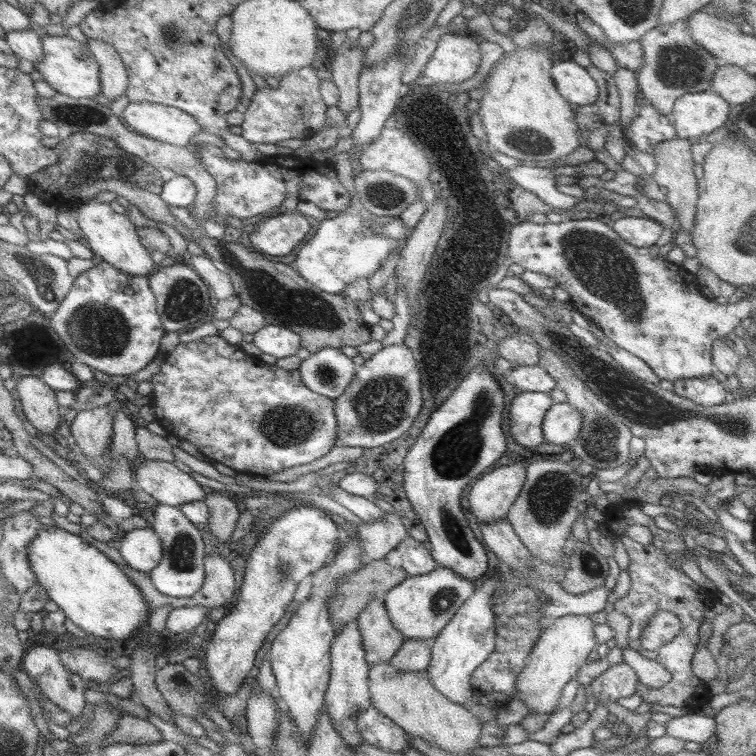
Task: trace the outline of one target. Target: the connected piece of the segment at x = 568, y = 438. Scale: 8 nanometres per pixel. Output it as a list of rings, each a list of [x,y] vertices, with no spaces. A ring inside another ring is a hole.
[[[568,402],[554,403],[544,415],[542,434],[548,444],[569,447],[582,429],[582,414]]]

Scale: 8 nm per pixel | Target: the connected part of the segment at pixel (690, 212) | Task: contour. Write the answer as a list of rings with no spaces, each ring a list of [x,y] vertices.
[[[672,138],[666,142],[656,144],[654,152],[656,170],[654,180],[660,188],[666,188],[666,202],[674,209],[679,220],[678,229],[692,234],[692,227],[696,223],[696,203],[698,202],[698,178],[694,175],[695,162],[692,159],[691,143],[688,139]]]

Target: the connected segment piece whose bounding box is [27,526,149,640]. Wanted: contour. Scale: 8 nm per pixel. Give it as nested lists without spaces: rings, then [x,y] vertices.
[[[44,527],[27,547],[28,564],[38,584],[46,590],[50,601],[71,620],[77,631],[93,634],[98,638],[124,640],[133,636],[146,621],[147,604],[138,586],[122,572],[120,565],[112,561],[96,547],[82,540],[80,535]]]

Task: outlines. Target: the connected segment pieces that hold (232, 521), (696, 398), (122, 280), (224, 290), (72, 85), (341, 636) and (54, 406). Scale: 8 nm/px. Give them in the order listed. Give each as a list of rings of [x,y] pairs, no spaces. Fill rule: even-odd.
[[[215,491],[206,495],[203,502],[210,512],[206,530],[220,543],[228,541],[240,516],[236,502]]]
[[[706,376],[702,378],[682,379],[674,383],[674,394],[692,400],[700,406],[716,406],[726,400],[728,391],[716,378]]]
[[[103,261],[74,279],[68,294],[66,294],[64,300],[60,301],[60,306],[56,308],[54,314],[50,316],[50,326],[65,342],[66,348],[72,352],[77,362],[82,362],[86,364],[86,366],[94,368],[94,370],[100,370],[100,372],[104,372],[104,374],[108,374],[109,376],[129,377],[136,374],[139,370],[142,370],[142,368],[145,368],[145,366],[148,366],[160,352],[160,342],[162,337],[166,334],[164,326],[162,326],[162,322],[160,322],[160,314],[158,314],[158,310],[156,310],[156,298],[154,298],[154,294],[152,294],[152,290],[150,290],[149,278],[146,276],[132,276],[127,273],[122,273],[119,269],[113,268],[110,264]]]
[[[193,250],[187,256],[188,266],[190,266],[200,278],[204,281],[204,284],[208,286],[210,296],[214,302],[220,300],[226,300],[230,296],[234,296],[236,291],[232,284],[232,279],[223,274],[220,270],[220,266],[217,265],[211,259],[206,258],[200,252]]]
[[[44,36],[41,38],[43,56],[34,66],[36,72],[42,74],[56,92],[72,98],[91,98],[101,92],[100,88],[100,68],[90,55],[89,49],[85,44],[73,40],[66,36]]]
[[[352,620],[340,628],[331,642],[330,653],[330,680],[324,697],[324,706],[328,712],[328,718],[332,720],[332,726],[342,736],[345,744],[352,750],[365,744],[356,718],[360,712],[370,708],[368,672],[369,664],[366,660],[366,652],[362,644],[362,636],[358,630],[358,622]]]
[[[26,376],[22,380],[18,378],[15,389],[20,397],[22,412],[38,433],[59,437],[60,417],[63,411],[57,403],[56,391],[39,376]]]

